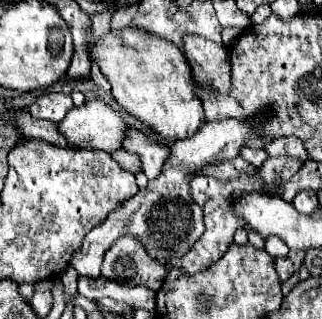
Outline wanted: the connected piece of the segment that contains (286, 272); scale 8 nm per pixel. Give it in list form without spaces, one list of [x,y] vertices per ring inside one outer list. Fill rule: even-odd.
[[[278,259],[278,261],[274,261],[274,263],[276,263],[276,271],[278,271],[278,275],[280,275],[280,281],[282,281],[282,283],[288,281],[288,279],[292,277],[292,273],[294,273],[292,261],[290,261],[290,259]]]

